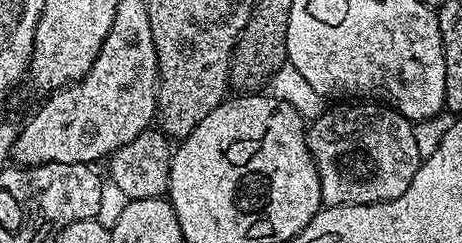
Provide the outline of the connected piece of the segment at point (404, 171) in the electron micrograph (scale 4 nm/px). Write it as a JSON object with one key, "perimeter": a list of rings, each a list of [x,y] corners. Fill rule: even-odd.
{"perimeter":[[[336,104],[333,108],[325,109],[322,116],[318,116],[307,127],[308,147],[312,153],[312,159],[316,165],[318,172],[318,180],[320,181],[320,201],[324,206],[357,206],[358,204],[374,204],[375,202],[389,202],[398,196],[402,196],[402,192],[406,192],[406,188],[410,188],[410,180],[414,180],[414,172],[418,172],[421,164],[421,157],[418,152],[417,141],[414,138],[414,125],[408,119],[403,118],[399,112],[393,110],[387,104]]]}

